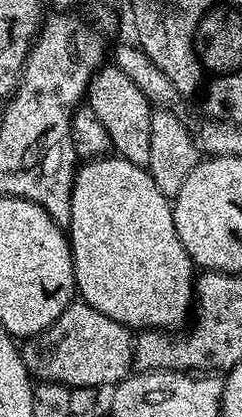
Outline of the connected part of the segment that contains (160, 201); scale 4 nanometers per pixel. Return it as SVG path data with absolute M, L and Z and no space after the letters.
M117 156L83 161L74 176L68 237L77 297L96 308L96 312L104 312L108 320L116 320L137 332L147 328L170 328L173 322L181 320L182 314L191 313L196 267L184 244L180 244L171 199L156 188L146 167Z

